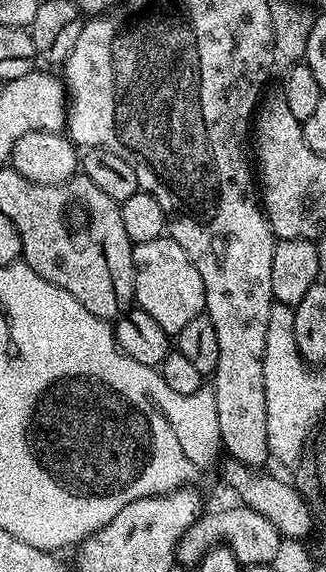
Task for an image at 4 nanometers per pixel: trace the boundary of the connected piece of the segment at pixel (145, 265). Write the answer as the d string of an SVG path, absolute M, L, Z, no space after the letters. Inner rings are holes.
M163 236L156 240L140 242L134 246L134 301L137 309L148 312L160 328L168 336L177 336L180 328L187 326L197 314L203 313L206 309L206 289L204 280L200 280L200 272L196 272L196 264L188 260L188 252L176 244L176 240L169 236Z

